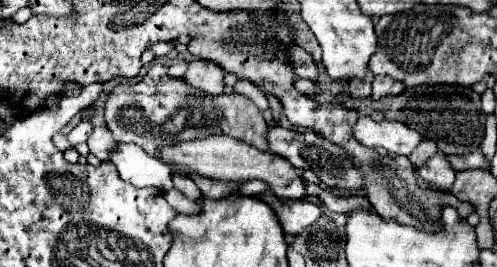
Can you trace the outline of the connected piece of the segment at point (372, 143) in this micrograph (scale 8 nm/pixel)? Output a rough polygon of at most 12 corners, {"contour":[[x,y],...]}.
{"contour":[[359,117],[355,139],[409,157],[421,143],[411,127]]}

